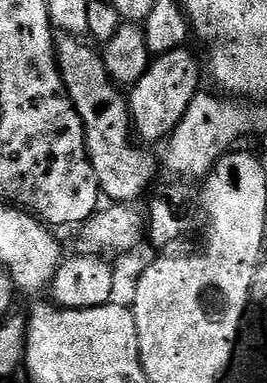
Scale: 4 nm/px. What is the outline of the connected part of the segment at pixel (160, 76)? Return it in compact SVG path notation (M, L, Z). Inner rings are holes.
M181 47L172 53L157 56L146 70L146 75L140 77L140 81L136 81L128 91L133 134L143 144L161 144L169 140L176 125L180 125L180 117L184 117L188 105L192 105L192 97L196 97L199 90L198 59L190 49Z

